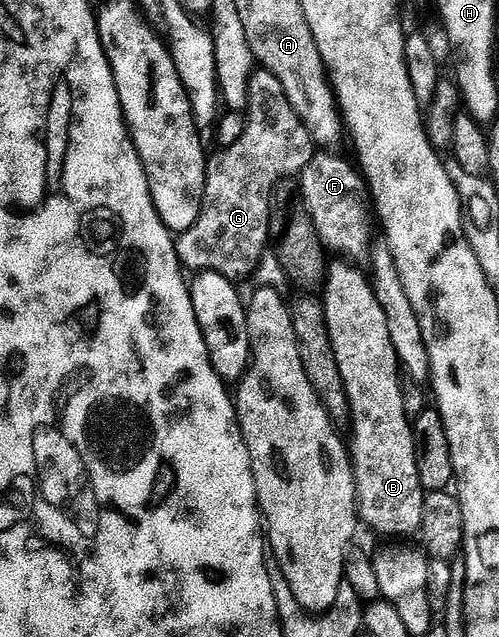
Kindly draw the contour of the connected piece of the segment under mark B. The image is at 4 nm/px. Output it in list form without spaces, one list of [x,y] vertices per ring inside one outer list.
[[[339,259],[330,262],[327,279],[321,290],[321,304],[333,355],[336,356],[351,408],[349,456],[355,470],[355,495],[359,502],[359,516],[366,528],[368,525],[384,533],[387,539],[403,539],[406,533],[419,533],[425,496],[417,475],[415,434],[409,413],[407,417],[407,405],[403,402],[403,385],[399,382],[401,366],[393,347],[393,339],[389,339],[389,323],[385,323],[385,311],[381,311],[381,303],[377,303],[372,282],[368,278],[366,281],[354,268],[358,269],[354,264]]]

